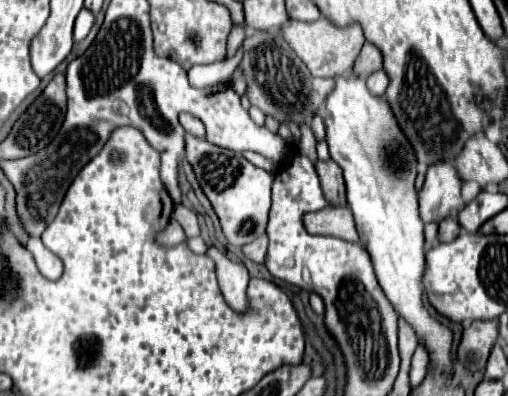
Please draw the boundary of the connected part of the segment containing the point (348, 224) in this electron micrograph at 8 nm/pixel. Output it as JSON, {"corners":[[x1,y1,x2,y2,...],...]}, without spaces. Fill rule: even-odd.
{"corners":[[348,207,322,209,318,213,304,215,304,227,318,235,336,235,346,241,358,241,354,219]]}

